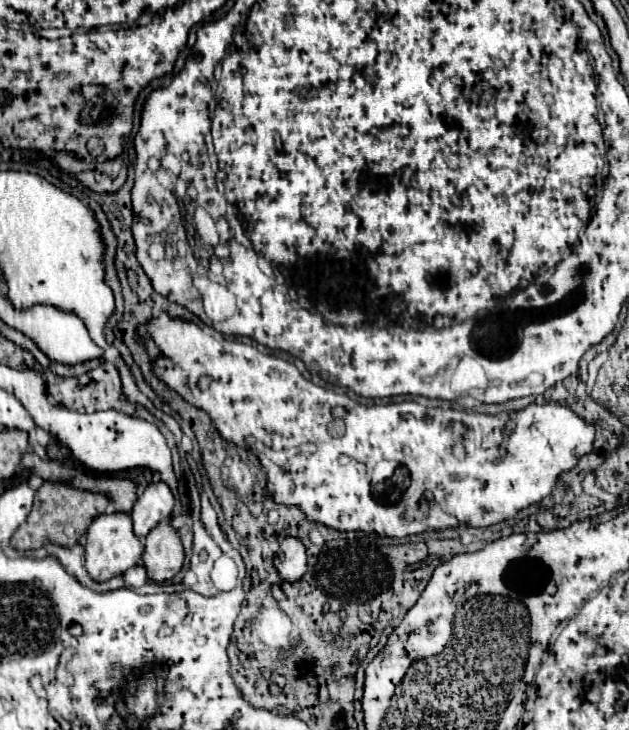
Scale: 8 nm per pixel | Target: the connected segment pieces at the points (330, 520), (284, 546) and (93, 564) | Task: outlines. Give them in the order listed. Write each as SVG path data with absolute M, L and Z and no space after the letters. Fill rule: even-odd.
M163 313L159 319L151 321L147 329L165 357L165 363L161 367L153 367L155 375L171 389L175 389L187 403L207 411L223 439L245 445L247 435L251 435L263 445L317 445L317 453L303 453L289 461L289 475L293 483L287 483L285 475L281 473L271 473L271 461L263 453L257 453L257 457L267 469L267 487L275 503L297 505L307 515L307 519L323 523L337 531L375 531L387 537L423 533L429 531L425 523L427 509L431 509L435 503L441 505L449 515L455 515L461 525L489 527L515 517L523 507L539 503L543 497L547 497L553 491L559 473L575 467L577 459L589 453L593 447L593 425L587 425L569 407L559 403L533 403L527 409L515 412L511 416L511 420L515 421L515 429L507 439L509 457L500 457L505 424L497 415L461 413L455 409L427 409L415 401L389 403L379 407L373 405L371 411L371 407L357 405L345 393L307 381L289 361L283 361L275 355L265 355L249 343L213 337L199 329L195 323L171 319ZM457 419L461 419L465 425L465 458L461 461L457 461L451 453L451 427ZM383 463L395 465L389 477L385 477L385 473L379 473L379 467Z
M285 537L275 555L275 567L285 581L299 581L307 571L307 553L303 541L297 541L297 537Z
M103 513L99 515L87 529L87 545L85 545L85 565L89 575L95 581L107 581L115 575L125 573L129 567L137 565L143 557L143 543L133 531L133 521L129 513Z

